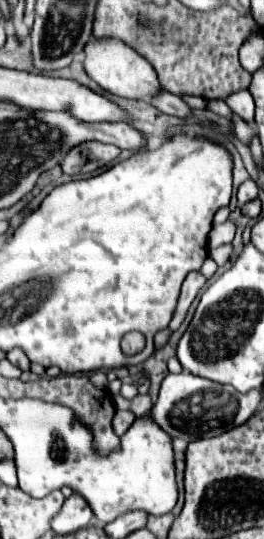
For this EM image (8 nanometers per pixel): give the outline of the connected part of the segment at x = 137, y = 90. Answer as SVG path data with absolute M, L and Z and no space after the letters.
M93 39L85 47L85 71L87 75L99 83L103 89L107 89L113 95L125 97L125 99L141 99L141 101L151 101L157 97L163 87L159 85L157 71L147 63L145 57L139 57L129 45L123 45L123 41L115 39Z

